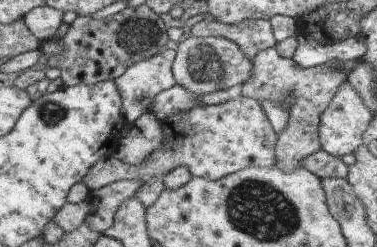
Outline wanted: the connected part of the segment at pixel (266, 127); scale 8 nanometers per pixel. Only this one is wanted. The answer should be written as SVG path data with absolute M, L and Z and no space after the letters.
M241 95L221 105L199 104L159 121L164 131L163 145L146 162L130 164L116 156L101 160L81 181L86 188L91 191L113 182L139 180L143 185L136 196L149 209L163 193L165 176L176 167L187 166L195 178L217 181L245 168L266 168L276 163L276 131L260 103Z

